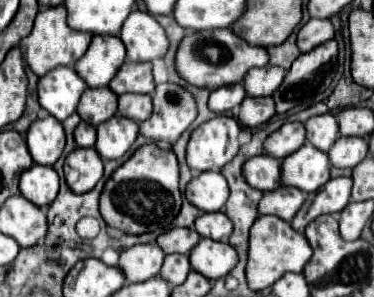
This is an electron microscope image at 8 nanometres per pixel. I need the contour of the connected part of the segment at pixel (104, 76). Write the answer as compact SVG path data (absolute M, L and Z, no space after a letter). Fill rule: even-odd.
M94 36L86 56L78 60L78 74L90 88L108 86L126 60L126 48L118 36Z

